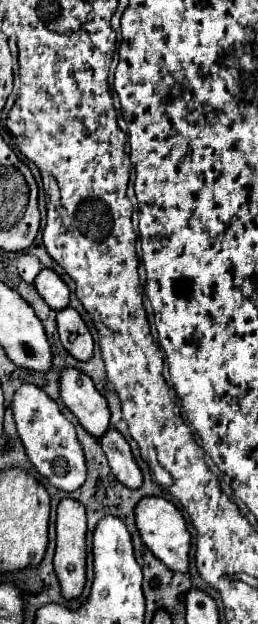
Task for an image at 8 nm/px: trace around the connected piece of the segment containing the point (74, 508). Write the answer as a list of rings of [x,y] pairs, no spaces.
[[[64,498],[56,510],[56,556],[54,556],[54,572],[60,582],[62,596],[66,600],[78,598],[84,590],[86,582],[86,514],[80,502],[72,502],[72,498]]]

